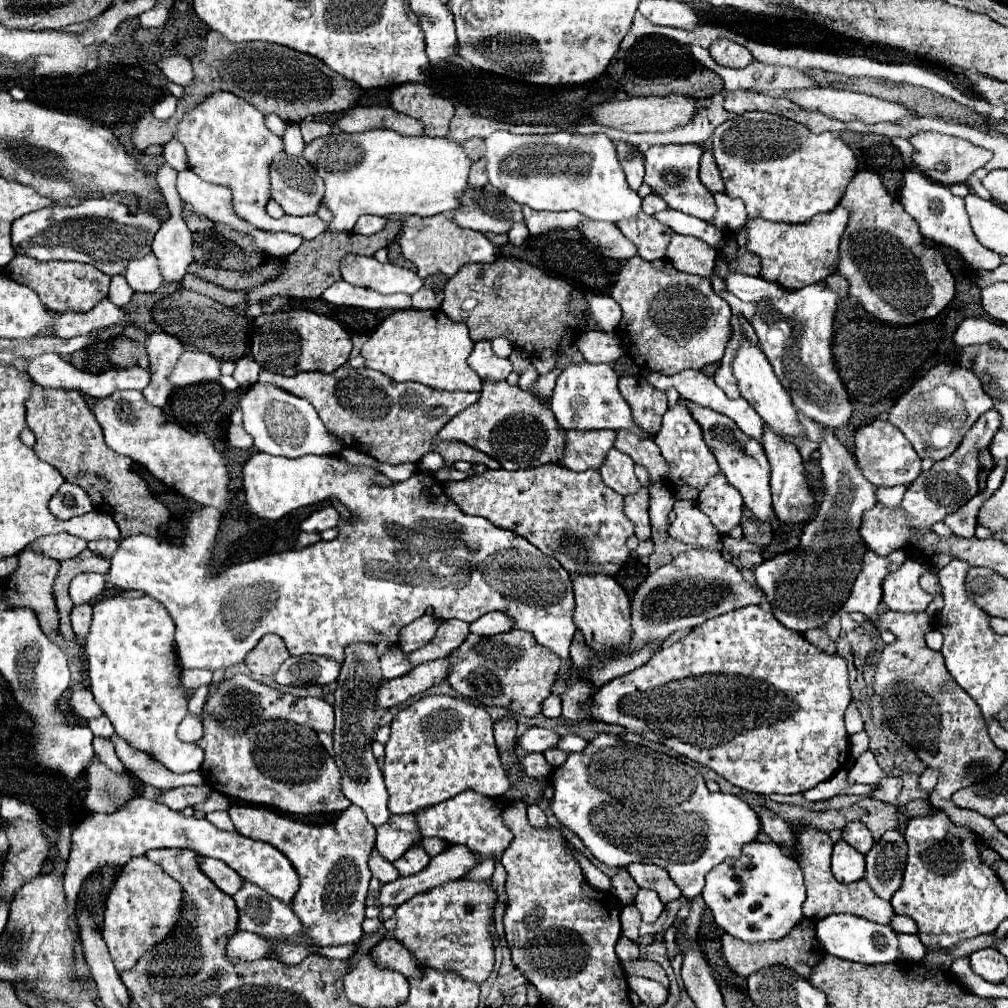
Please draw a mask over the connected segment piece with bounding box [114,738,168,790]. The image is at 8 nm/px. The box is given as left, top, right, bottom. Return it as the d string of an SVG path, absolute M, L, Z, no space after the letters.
M114 738L114 746L116 746L118 758L122 760L122 764L128 772L132 772L144 784L150 784L150 786L162 790L162 772L168 772L166 766L158 764L148 754L140 752L136 748L130 748L130 744L124 742L122 738Z

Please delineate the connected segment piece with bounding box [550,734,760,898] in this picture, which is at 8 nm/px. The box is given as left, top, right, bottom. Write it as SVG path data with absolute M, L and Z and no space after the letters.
M598 734L582 752L568 754L566 762L554 768L550 786L554 790L550 810L562 826L580 836L594 858L608 868L626 868L634 862L656 864L670 874L684 898L698 896L704 888L704 876L724 858L738 858L740 848L756 840L760 830L758 814L742 798L710 792L694 766L668 754L624 742L616 734Z

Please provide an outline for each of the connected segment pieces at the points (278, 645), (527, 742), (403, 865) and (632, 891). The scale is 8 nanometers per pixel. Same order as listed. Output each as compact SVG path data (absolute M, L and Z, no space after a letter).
M266 634L258 642L258 646L248 654L244 664L254 674L272 676L284 664L284 660L288 660L288 656L290 654L286 652L286 646L278 636L276 634Z
M528 728L518 740L516 746L520 746L526 752L544 752L548 748L554 748L558 742L558 734L546 728Z
M416 844L402 858L398 858L394 866L398 868L400 876L412 876L412 874L422 872L422 868L426 868L428 862L430 862L430 856Z
M618 870L618 874L612 878L612 896L616 896L616 900L622 906L628 906L634 902L634 896L638 892L638 884L630 878L630 874L626 870Z

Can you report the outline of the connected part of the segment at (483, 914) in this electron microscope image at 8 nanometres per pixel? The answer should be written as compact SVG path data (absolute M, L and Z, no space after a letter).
M446 882L400 904L396 910L398 924L392 936L402 942L420 964L440 972L454 970L468 980L484 982L494 968L494 948L488 932L494 902L496 894L490 882Z

